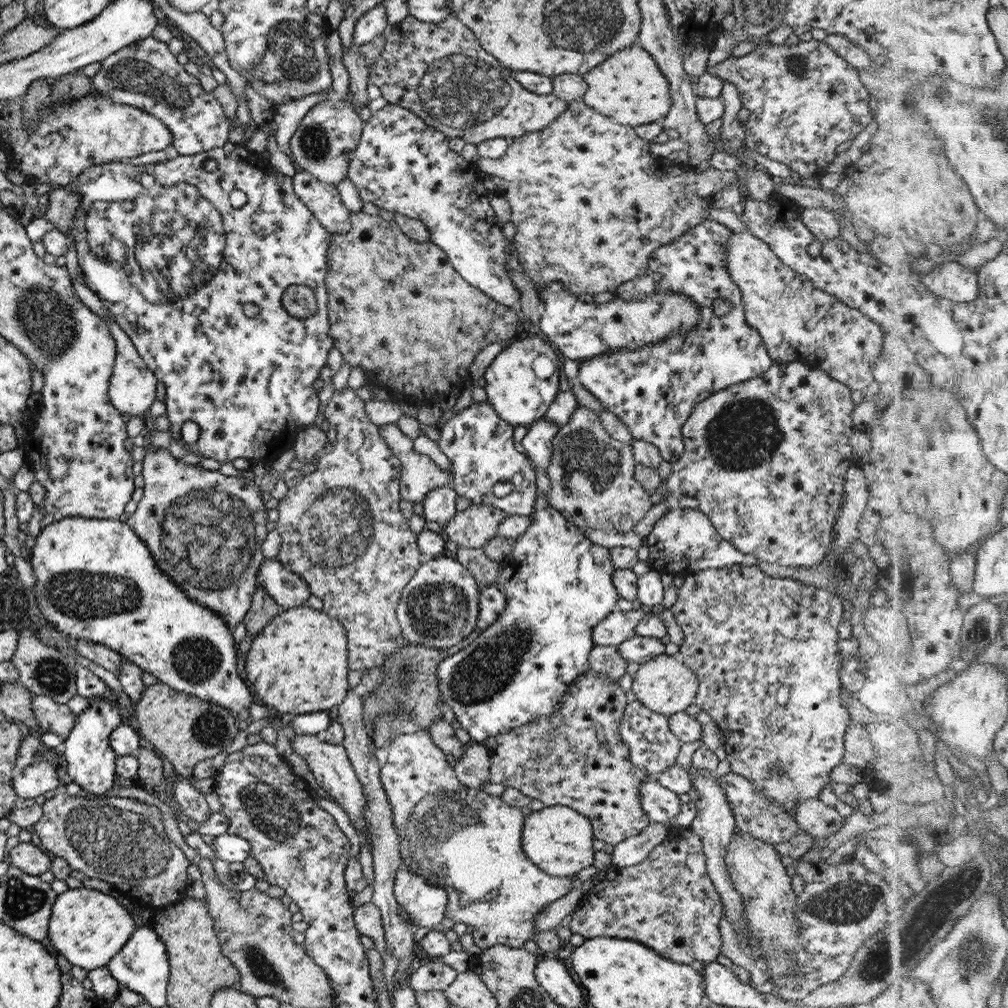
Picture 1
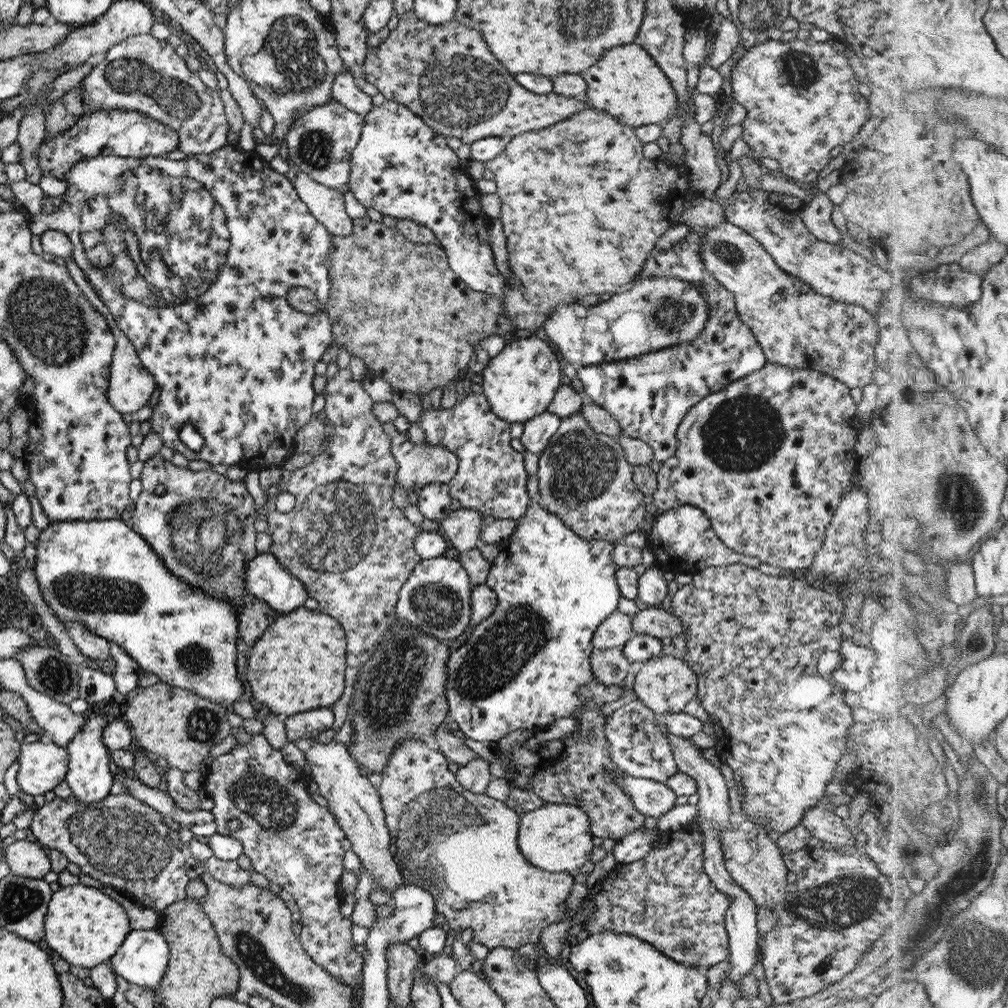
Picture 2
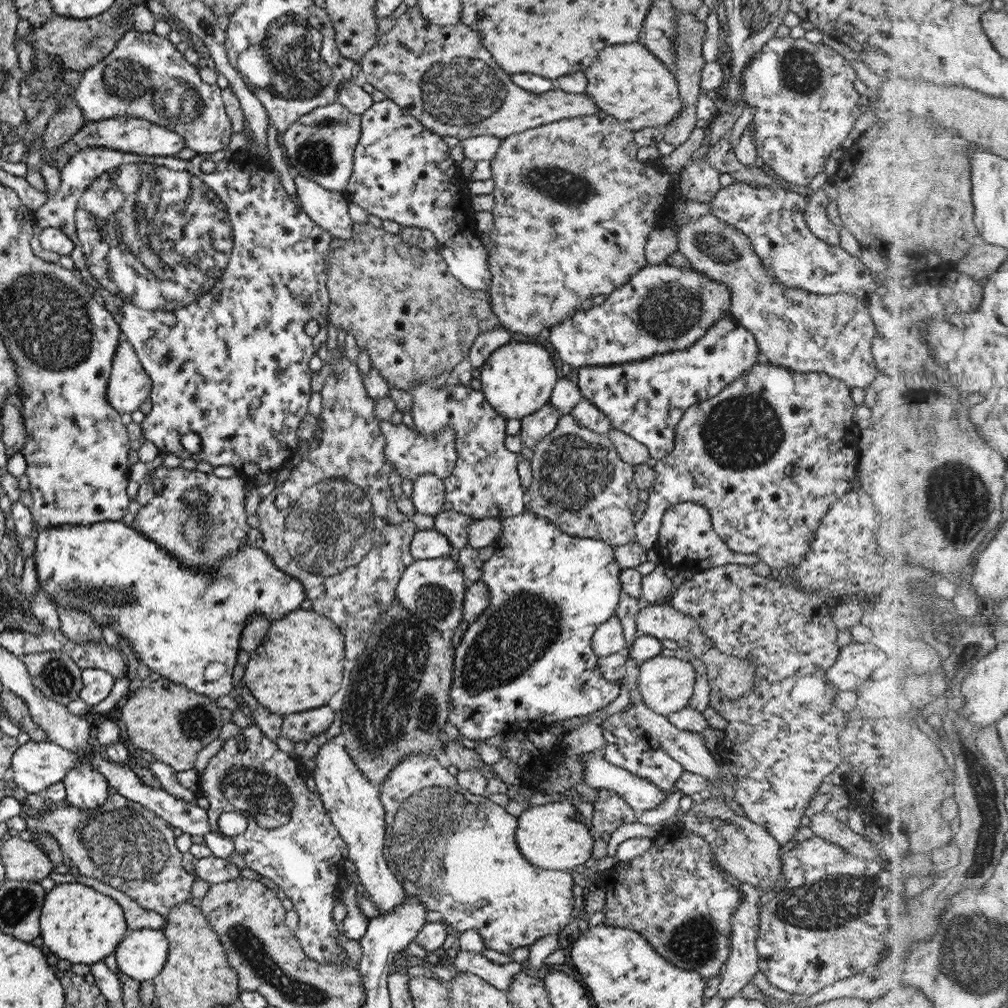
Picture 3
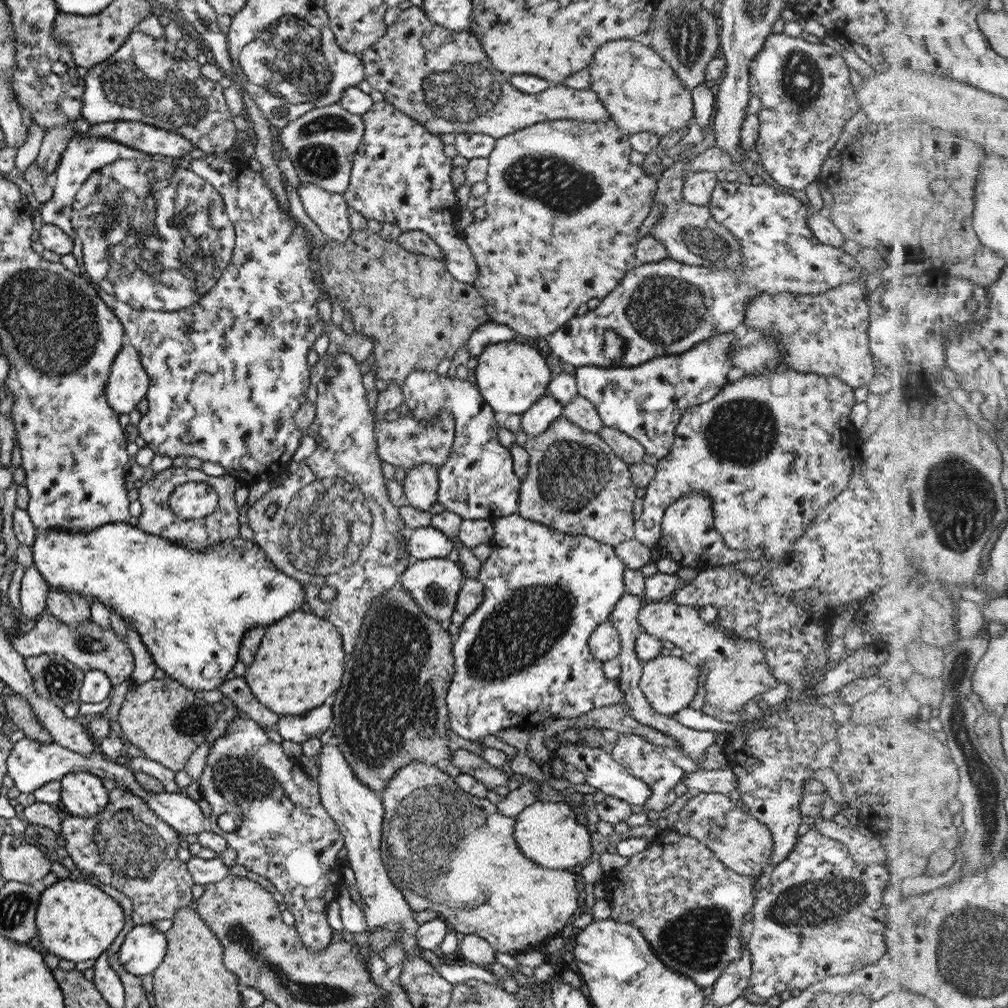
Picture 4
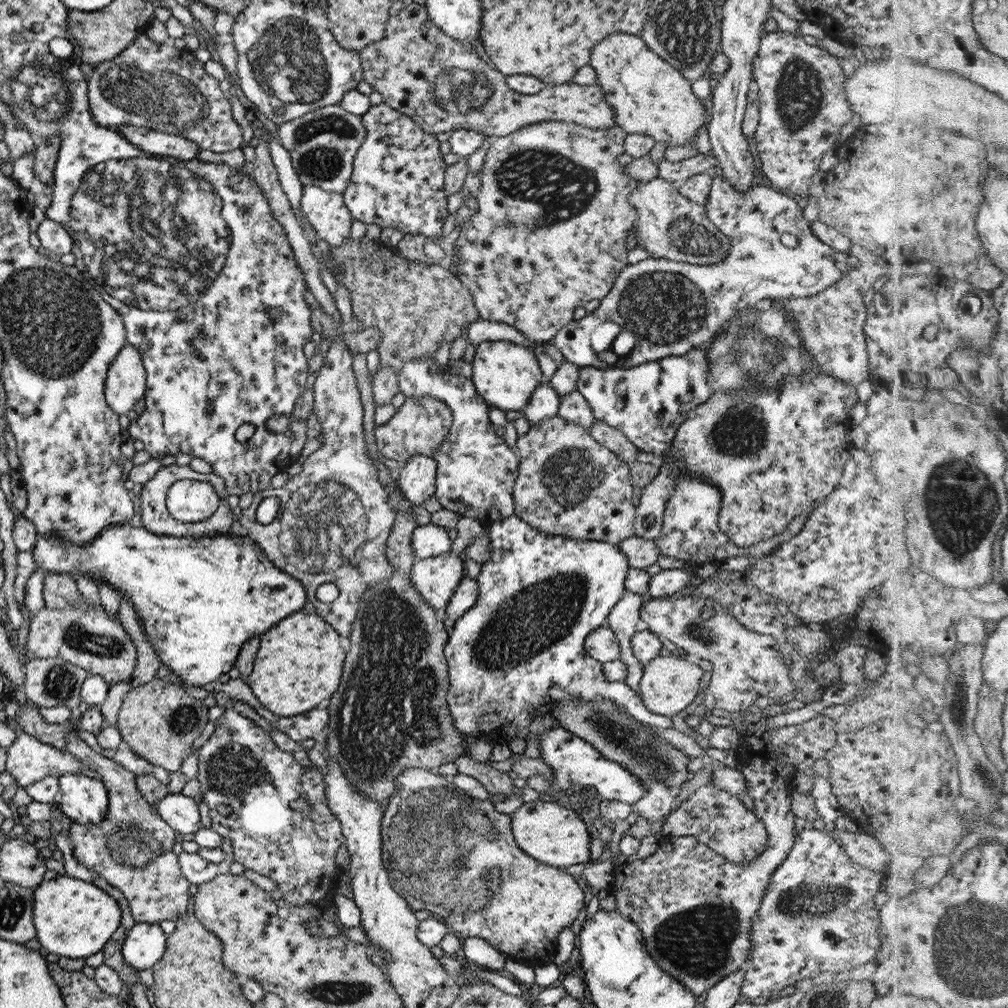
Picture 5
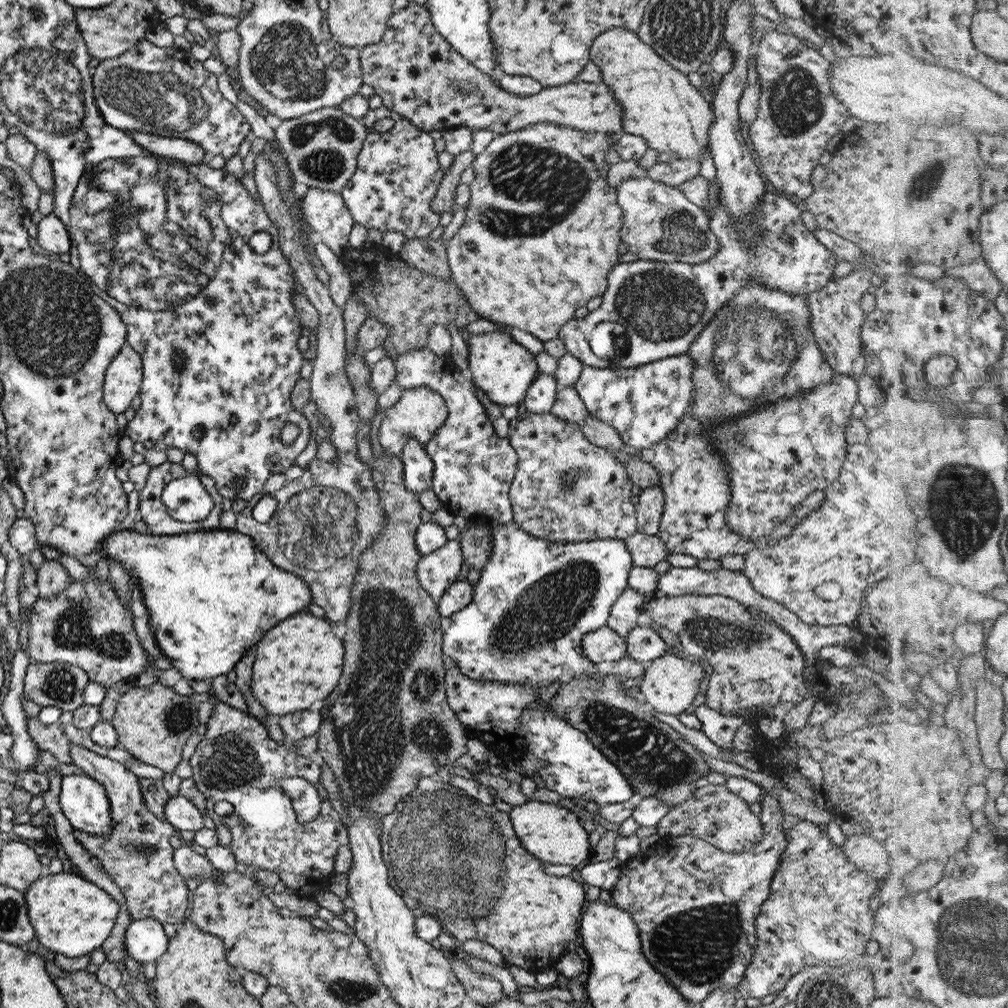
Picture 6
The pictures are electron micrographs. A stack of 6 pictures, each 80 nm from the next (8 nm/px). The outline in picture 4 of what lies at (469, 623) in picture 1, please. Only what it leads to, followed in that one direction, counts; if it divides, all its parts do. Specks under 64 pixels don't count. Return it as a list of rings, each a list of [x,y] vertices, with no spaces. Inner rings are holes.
[[[454,556],[427,560],[412,560],[398,576],[398,582],[408,592],[413,602],[446,630],[457,600],[458,590],[465,578]]]

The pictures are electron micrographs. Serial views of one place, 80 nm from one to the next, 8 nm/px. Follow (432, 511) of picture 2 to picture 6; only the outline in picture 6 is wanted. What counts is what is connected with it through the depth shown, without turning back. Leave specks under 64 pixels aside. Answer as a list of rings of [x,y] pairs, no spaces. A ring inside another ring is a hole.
[[[409,437],[401,449],[400,457],[403,471],[403,483],[405,489],[413,495],[431,489],[431,472],[433,465],[425,453],[424,446],[417,443],[413,437]]]

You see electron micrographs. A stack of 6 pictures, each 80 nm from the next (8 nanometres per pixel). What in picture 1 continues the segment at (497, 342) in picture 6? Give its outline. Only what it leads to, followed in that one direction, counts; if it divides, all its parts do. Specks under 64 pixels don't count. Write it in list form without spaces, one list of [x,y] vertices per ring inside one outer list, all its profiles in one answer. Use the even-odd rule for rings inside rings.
[[[525,337],[514,341],[503,349],[484,371],[486,400],[495,415],[514,428],[527,427],[545,415],[548,406],[559,392],[558,373],[560,369],[557,351],[547,341],[538,337]],[[545,356],[553,364],[553,373],[548,378],[537,378],[533,372],[533,360]]]

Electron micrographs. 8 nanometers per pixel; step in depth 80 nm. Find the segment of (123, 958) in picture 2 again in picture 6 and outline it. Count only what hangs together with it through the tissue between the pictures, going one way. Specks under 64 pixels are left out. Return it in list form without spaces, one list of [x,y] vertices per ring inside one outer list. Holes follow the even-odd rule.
[[[152,919],[131,920],[124,935],[123,946],[129,958],[144,966],[163,955],[168,943],[163,925]]]

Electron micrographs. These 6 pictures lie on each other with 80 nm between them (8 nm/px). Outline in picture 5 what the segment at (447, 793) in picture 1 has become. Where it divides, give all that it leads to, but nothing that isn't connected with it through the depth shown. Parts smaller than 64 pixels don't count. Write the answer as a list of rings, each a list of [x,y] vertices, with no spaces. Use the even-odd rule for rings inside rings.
[[[406,768],[401,771],[397,779],[394,780],[398,784],[398,789],[391,794],[384,810],[382,811],[380,824],[380,851],[382,863],[388,874],[390,887],[395,893],[403,897],[408,908],[411,911],[425,910],[433,919],[443,924],[447,931],[453,933],[461,940],[465,938],[481,938],[495,947],[503,956],[511,960],[525,963],[532,969],[541,968],[553,962],[553,953],[556,949],[557,936],[565,928],[571,928],[571,924],[575,922],[576,916],[583,904],[583,890],[577,885],[577,877],[570,872],[564,872],[558,868],[547,866],[546,864],[537,862],[534,858],[527,856],[514,841],[512,835],[510,816],[499,813],[493,809],[493,803],[490,800],[481,800],[465,791],[457,790],[452,783],[452,776],[439,775],[435,770],[422,768]]]

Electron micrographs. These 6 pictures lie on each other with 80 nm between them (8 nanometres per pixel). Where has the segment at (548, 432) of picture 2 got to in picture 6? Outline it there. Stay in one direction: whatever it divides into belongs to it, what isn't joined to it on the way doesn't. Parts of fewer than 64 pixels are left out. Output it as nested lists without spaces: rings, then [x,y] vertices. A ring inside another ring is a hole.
[[[536,372],[536,377],[527,387],[527,392],[522,400],[527,413],[535,415],[549,413],[552,404],[555,402],[557,388],[552,375]]]

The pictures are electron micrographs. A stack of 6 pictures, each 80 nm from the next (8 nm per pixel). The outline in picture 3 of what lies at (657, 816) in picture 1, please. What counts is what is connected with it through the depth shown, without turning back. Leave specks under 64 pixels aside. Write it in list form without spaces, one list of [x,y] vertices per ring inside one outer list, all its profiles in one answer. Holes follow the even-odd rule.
[[[601,751],[582,753],[581,756],[584,760],[585,784],[615,792],[638,813],[653,810],[666,798],[666,794],[648,780],[609,764]]]

